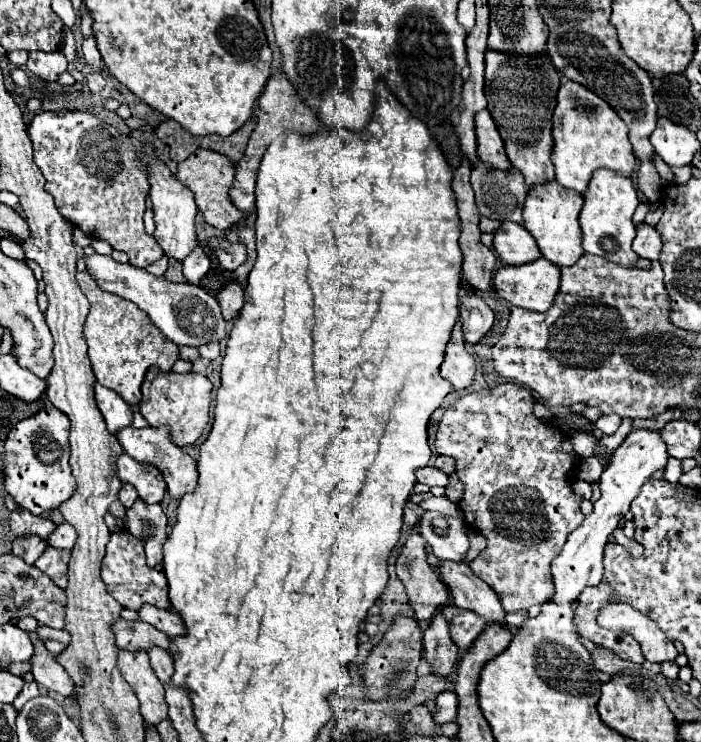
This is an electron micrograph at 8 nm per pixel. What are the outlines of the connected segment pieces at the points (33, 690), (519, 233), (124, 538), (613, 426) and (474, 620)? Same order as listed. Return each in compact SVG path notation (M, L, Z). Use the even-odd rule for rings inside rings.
M32 681L32 683L26 683L24 685L24 689L20 691L20 695L14 699L14 707L20 711L22 709L22 705L26 703L26 701L30 701L30 699L34 699L34 697L38 697L38 685L36 685L36 681Z
M504 221L494 233L494 251L504 265L524 265L542 257L534 237L512 221Z
M126 529L112 533L110 543L106 547L106 557L102 561L102 581L108 587L108 593L122 605L128 609L140 609L144 603L156 605L160 609L172 609L170 601L168 601L168 583L164 577L164 569L162 565L158 565L156 569L150 569L146 563L146 553L144 553L144 545L132 537Z
M610 413L610 415L602 415L598 421L596 421L596 429L600 429L604 435L612 435L618 427L620 427L620 417Z
M446 605L442 609L444 613L444 619L448 621L448 627L450 627L450 635L452 635L452 641L460 647L460 649L468 649L476 637L486 629L486 621L484 617L468 611L468 609L460 609L456 605Z

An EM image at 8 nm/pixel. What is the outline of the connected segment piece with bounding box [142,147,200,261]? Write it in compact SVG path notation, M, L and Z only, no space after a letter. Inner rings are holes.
M146 147L146 153L142 155L142 159L146 161L148 167L148 181L150 181L150 201L152 201L152 209L154 209L154 221L156 221L156 241L160 243L160 247L164 249L164 253L168 257L174 257L178 261L186 259L200 243L196 237L196 213L198 207L194 203L194 195L190 193L188 187L184 187L180 181L176 181L176 177L170 173L170 169L152 159L152 151L150 147Z

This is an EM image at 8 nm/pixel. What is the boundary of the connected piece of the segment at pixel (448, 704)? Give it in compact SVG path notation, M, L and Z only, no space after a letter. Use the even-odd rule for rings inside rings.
M444 691L436 697L436 711L434 719L438 723L448 723L454 721L458 715L458 695L454 691Z

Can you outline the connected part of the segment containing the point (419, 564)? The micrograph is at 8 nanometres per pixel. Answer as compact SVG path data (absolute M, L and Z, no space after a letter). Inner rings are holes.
M412 525L408 529L406 541L402 543L402 551L400 551L398 559L396 559L396 575L398 575L398 579L406 587L410 605L414 607L414 613L416 613L418 621L430 621L432 619L432 613L438 607L442 607L442 605L448 603L448 587L436 575L436 571L428 565L428 559L426 559L426 539L422 537L422 533L418 531L416 525Z

